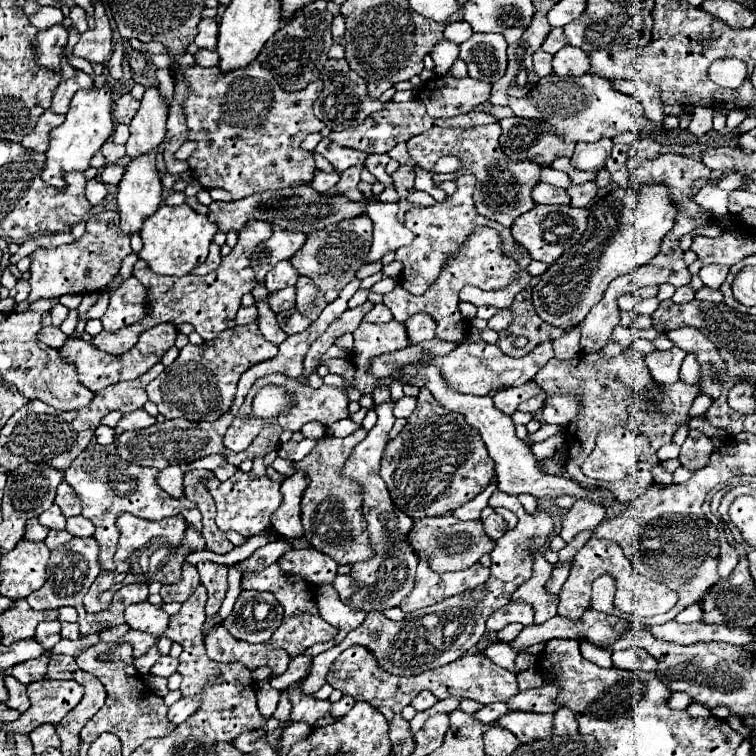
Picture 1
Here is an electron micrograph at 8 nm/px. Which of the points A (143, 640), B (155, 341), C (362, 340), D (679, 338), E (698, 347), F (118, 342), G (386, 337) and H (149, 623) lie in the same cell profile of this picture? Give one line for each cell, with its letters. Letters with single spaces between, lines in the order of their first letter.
A
B
C G
D E
F
H

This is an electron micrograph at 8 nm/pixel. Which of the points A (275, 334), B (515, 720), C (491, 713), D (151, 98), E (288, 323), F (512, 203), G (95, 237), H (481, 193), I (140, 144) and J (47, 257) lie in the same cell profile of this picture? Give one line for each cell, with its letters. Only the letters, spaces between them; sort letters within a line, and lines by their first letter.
A
B
C
D I
E
F H
G J

